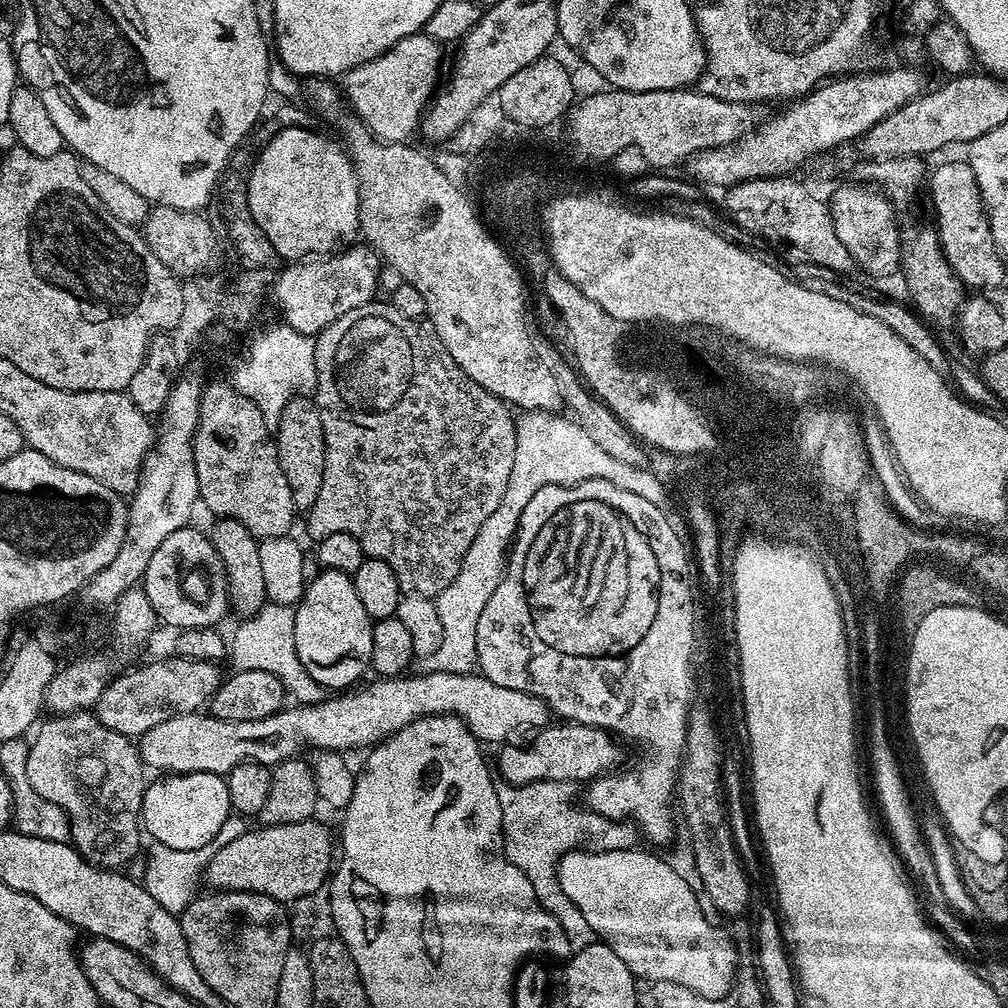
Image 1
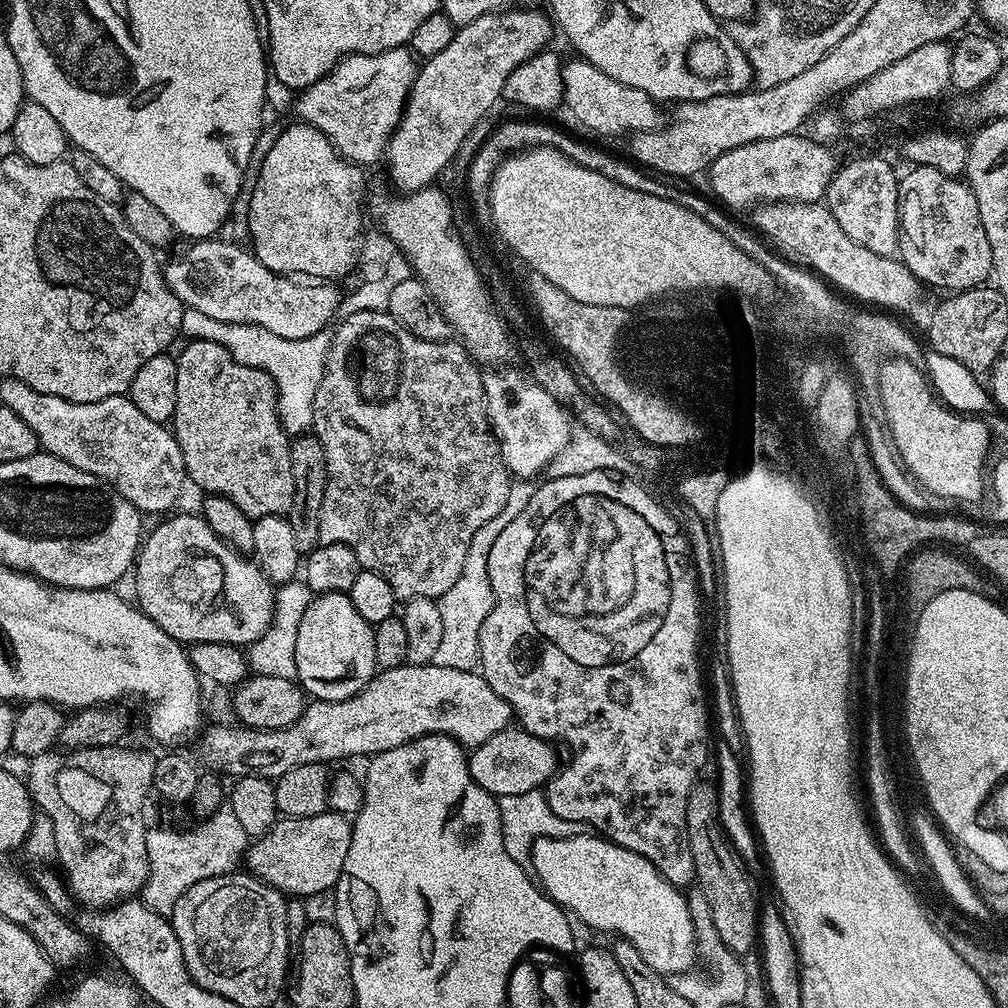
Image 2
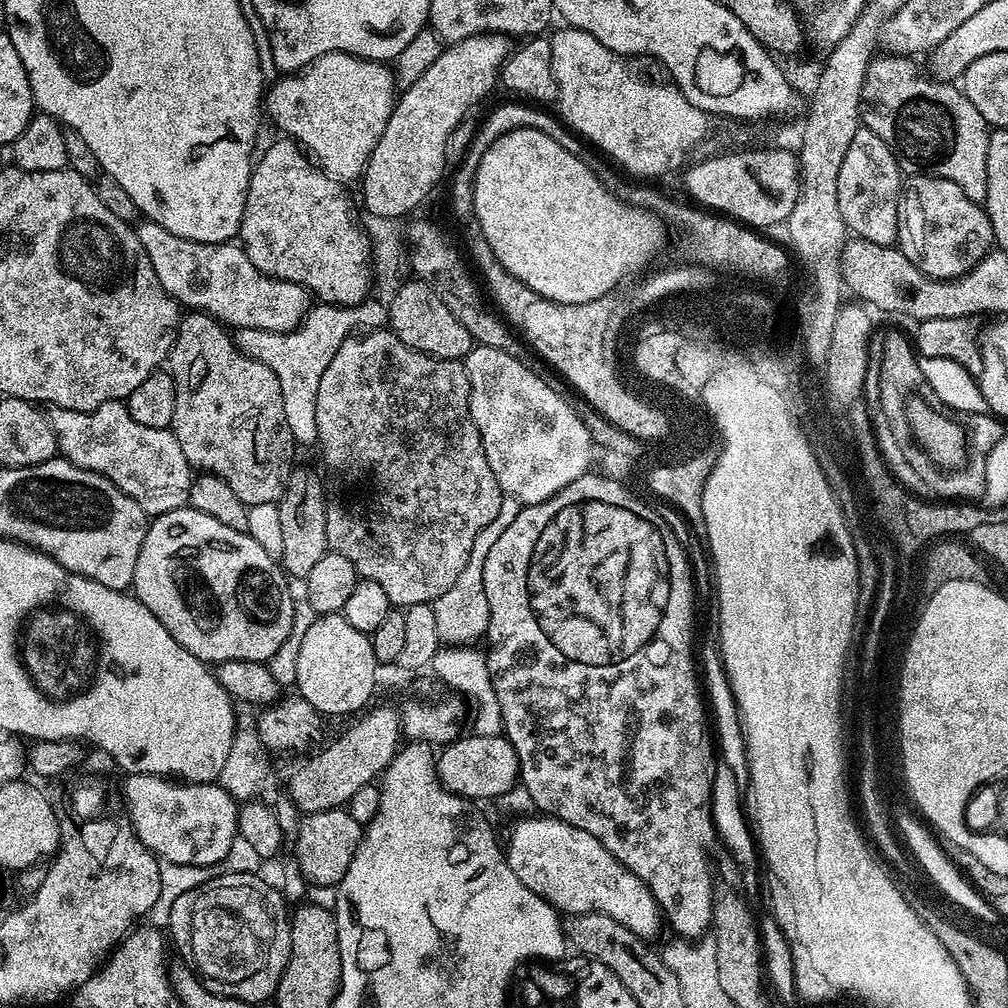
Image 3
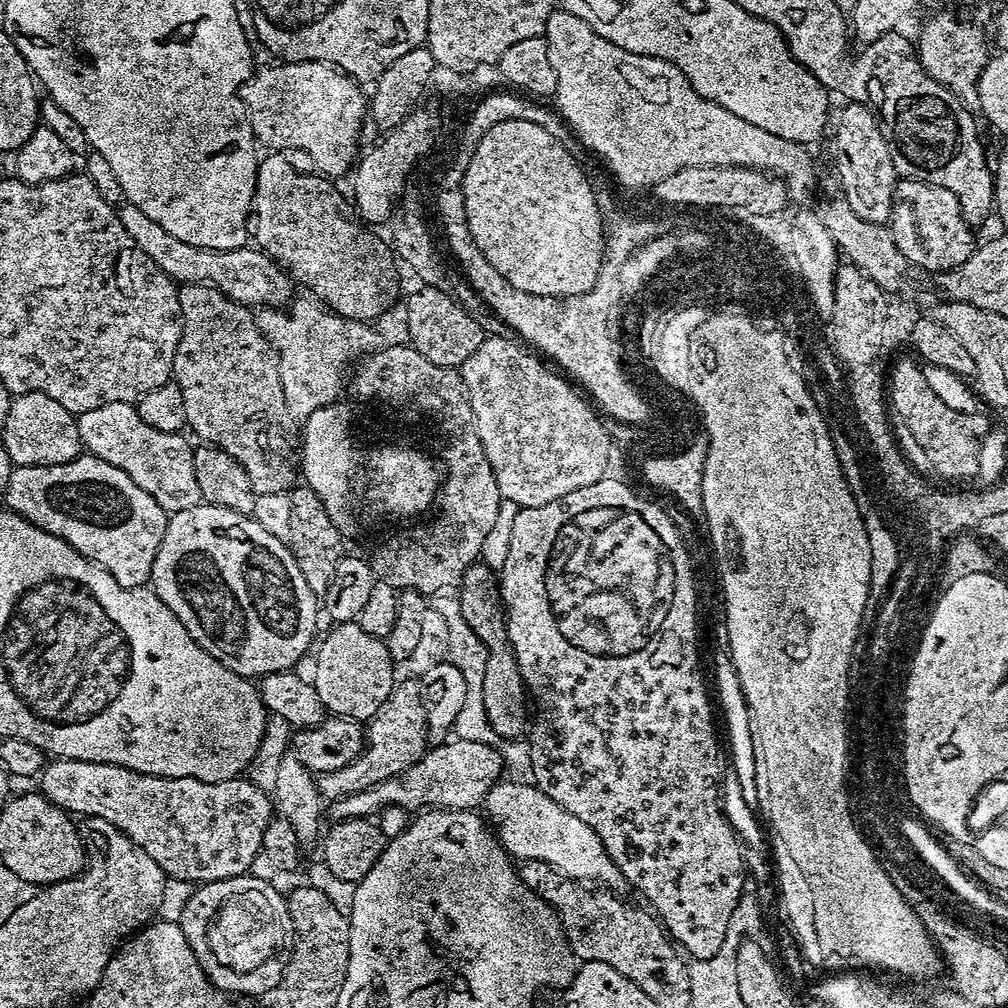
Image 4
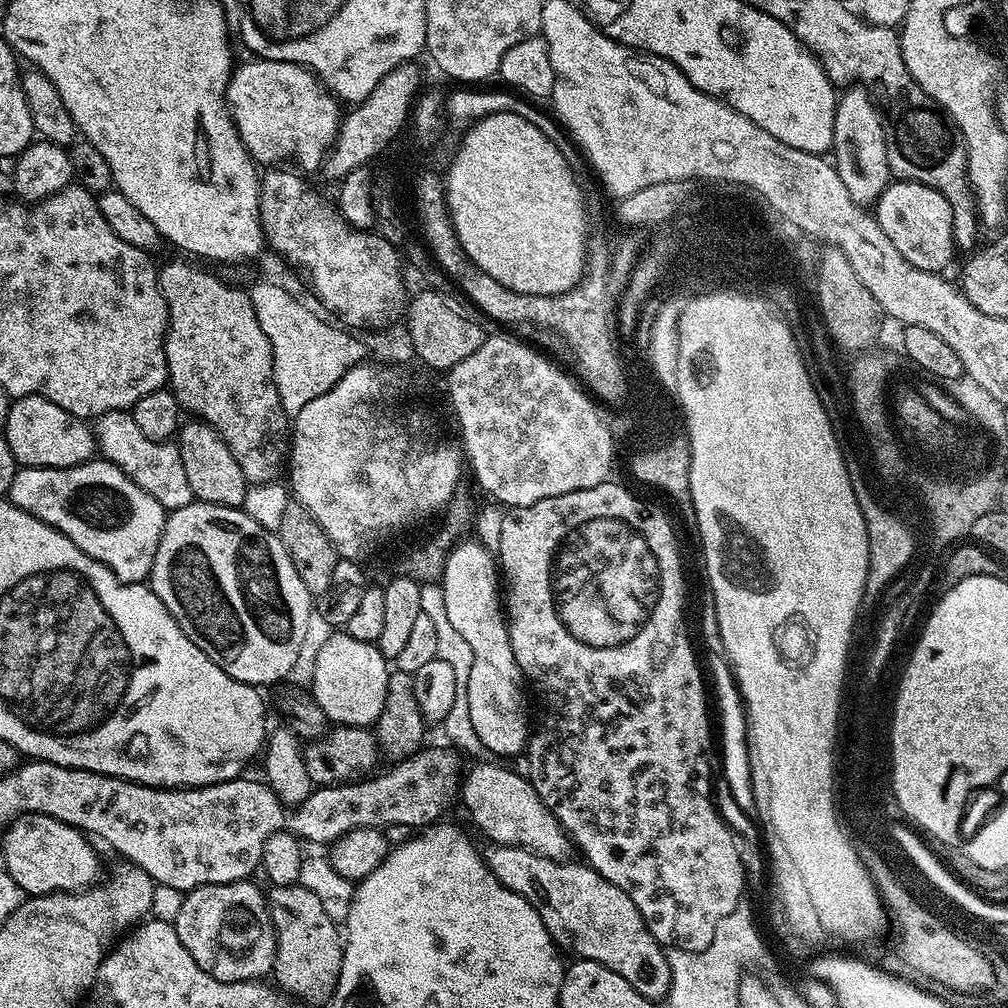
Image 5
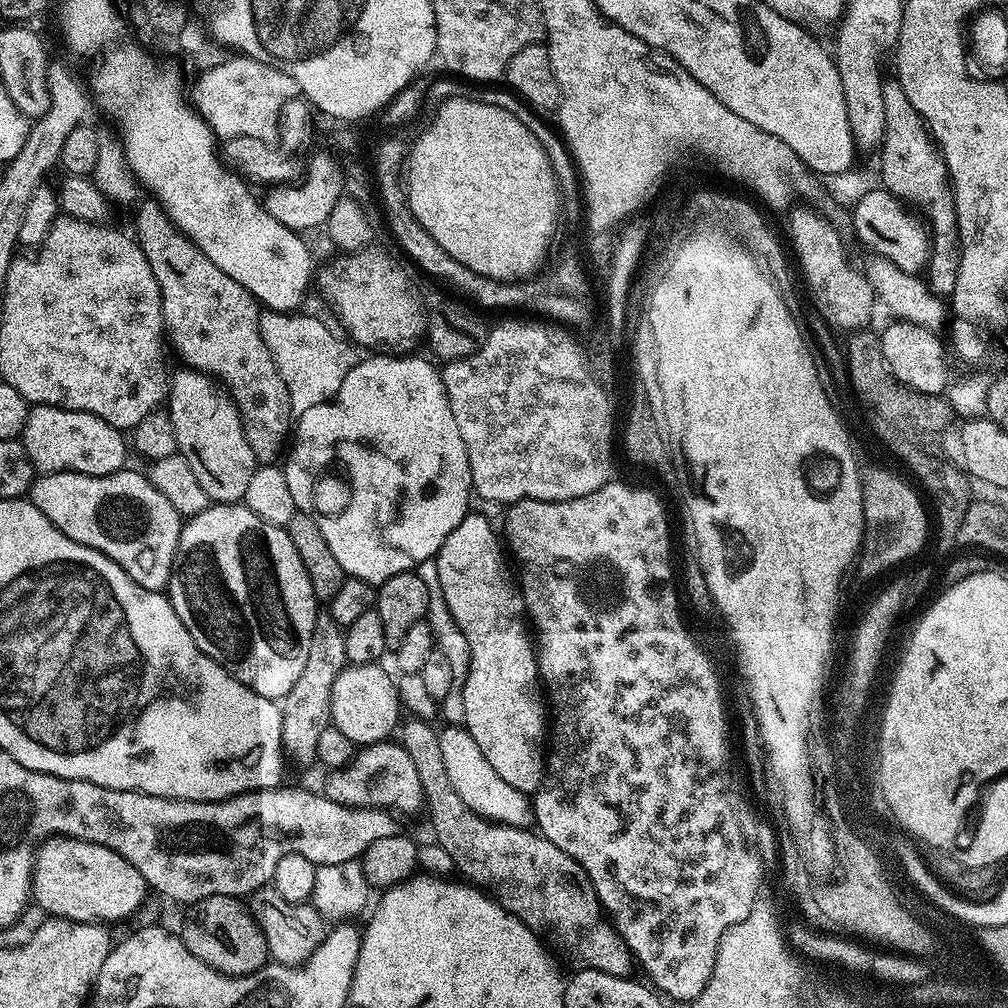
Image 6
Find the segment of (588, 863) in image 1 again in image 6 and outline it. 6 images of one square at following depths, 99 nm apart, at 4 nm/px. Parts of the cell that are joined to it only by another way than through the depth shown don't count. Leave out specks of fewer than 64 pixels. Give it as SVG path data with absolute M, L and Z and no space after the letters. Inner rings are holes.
M444 726L439 729L440 745L442 746L442 766L446 770L446 778L450 778L450 786L485 820L494 824L509 824L512 828L528 828L533 823L532 805L525 793L514 790L510 782L506 782L486 762L482 750L478 750L478 742L470 738L468 729L463 726Z

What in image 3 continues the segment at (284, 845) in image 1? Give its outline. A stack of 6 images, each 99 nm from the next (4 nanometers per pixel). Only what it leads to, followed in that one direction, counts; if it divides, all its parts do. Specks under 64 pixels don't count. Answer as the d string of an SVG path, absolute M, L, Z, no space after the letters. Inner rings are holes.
M331 808L325 812L314 812L303 817L295 833L296 852L294 859L309 885L339 885L341 878L350 870L354 856L364 838L364 828L344 808Z

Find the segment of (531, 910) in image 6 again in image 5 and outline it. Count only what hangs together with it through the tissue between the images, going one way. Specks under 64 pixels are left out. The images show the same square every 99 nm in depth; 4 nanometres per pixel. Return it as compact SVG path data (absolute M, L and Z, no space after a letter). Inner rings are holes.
M496 846L491 849L492 853L487 853L486 859L488 862L488 869L498 878L498 882L502 882L502 886L506 886L510 890L514 890L522 898L526 898L538 910L538 914L542 918L542 922L548 927L548 932L552 935L552 939L556 941L557 945L564 946L567 942L572 947L573 957L582 960L593 960L602 966L606 966L610 970L614 970L614 974L622 974L622 978L626 978L626 982L630 982L630 986L634 986L634 990L638 990L638 994L642 994L647 1000L659 1002L668 996L668 991L672 988L674 983L674 975L671 970L670 962L667 961L667 954L665 949L655 940L650 934L648 923L642 918L642 914L634 906L634 902L622 890L618 890L618 886L614 886L606 878L602 878L592 868L588 867L587 863L579 862L580 864L572 864L573 862L561 862L558 860L551 860L545 856L539 856L538 853L530 851L529 848L510 848L507 846Z

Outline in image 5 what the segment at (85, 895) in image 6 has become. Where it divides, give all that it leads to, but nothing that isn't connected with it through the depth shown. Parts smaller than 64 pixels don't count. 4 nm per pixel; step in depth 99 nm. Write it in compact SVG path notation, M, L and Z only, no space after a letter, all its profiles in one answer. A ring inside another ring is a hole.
M26 812L7 825L5 832L3 867L28 896L87 890L101 879L93 841L79 828L41 812Z

